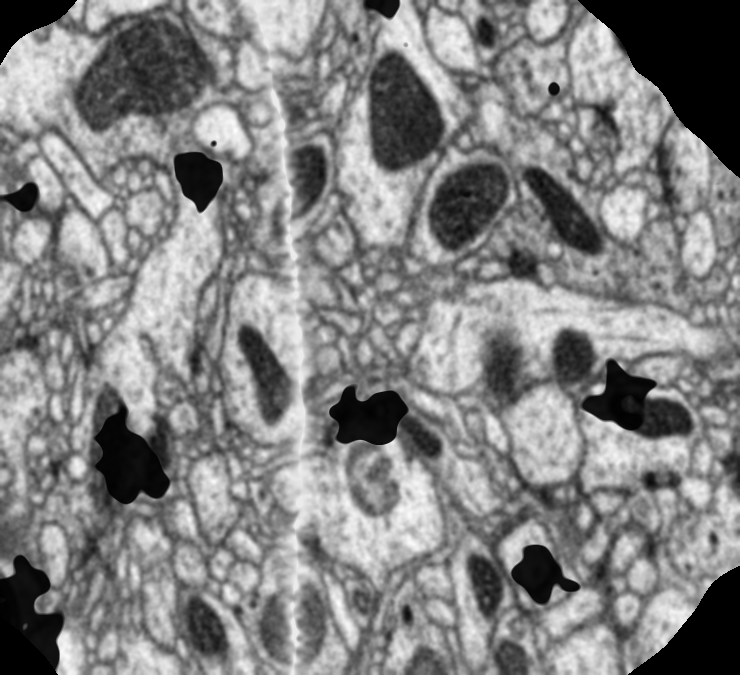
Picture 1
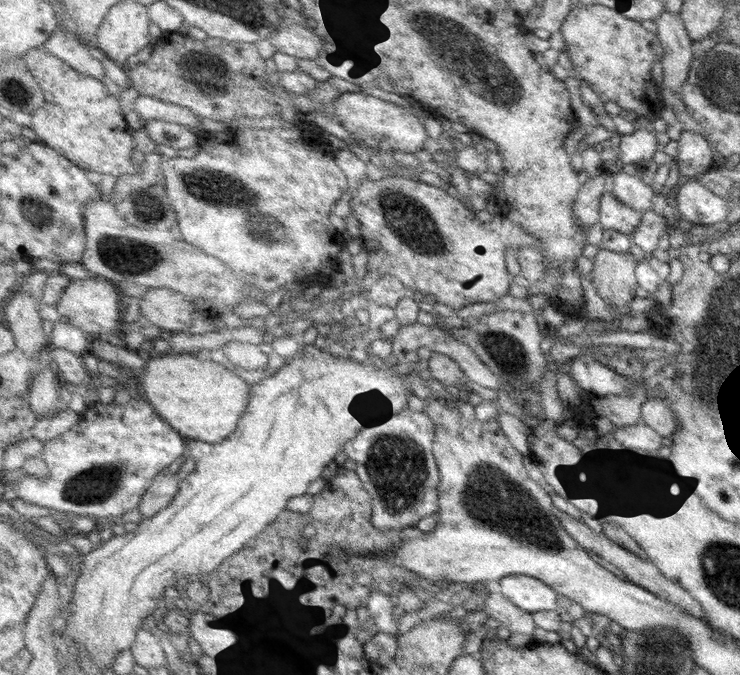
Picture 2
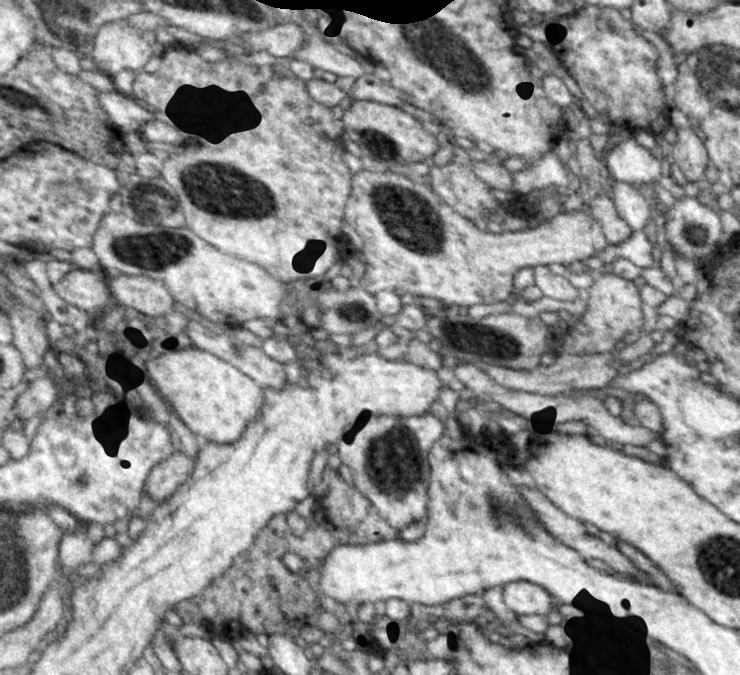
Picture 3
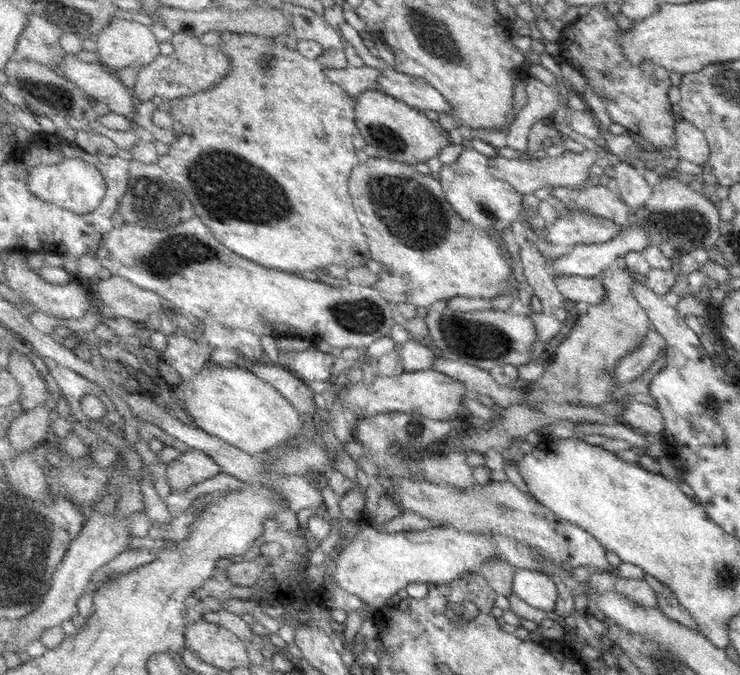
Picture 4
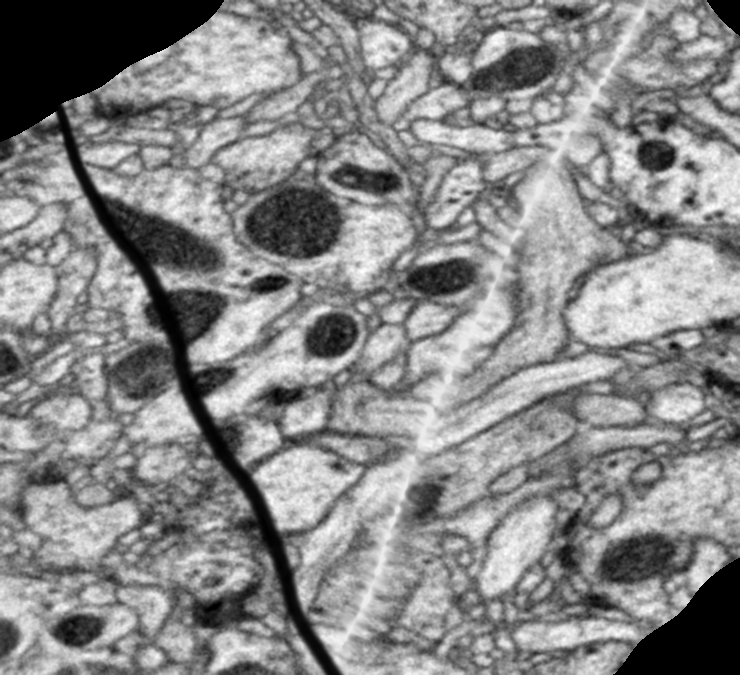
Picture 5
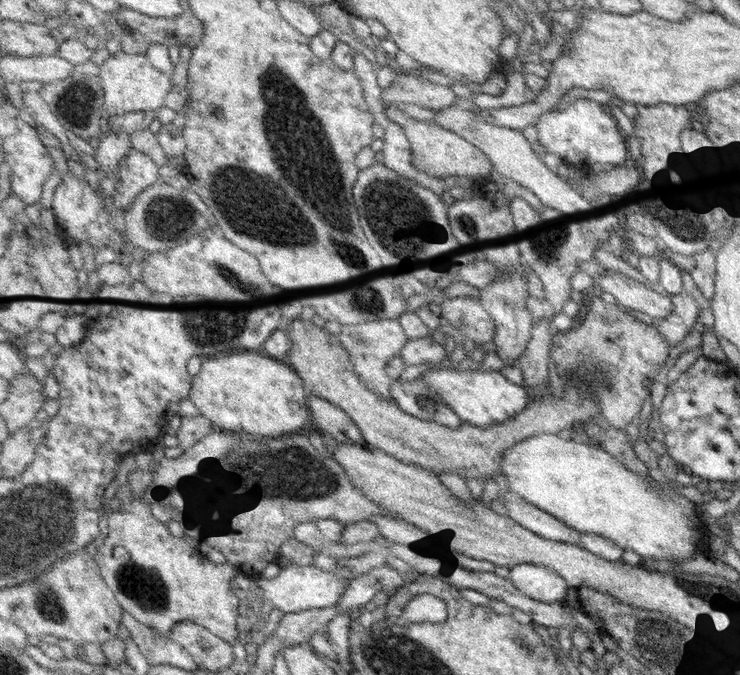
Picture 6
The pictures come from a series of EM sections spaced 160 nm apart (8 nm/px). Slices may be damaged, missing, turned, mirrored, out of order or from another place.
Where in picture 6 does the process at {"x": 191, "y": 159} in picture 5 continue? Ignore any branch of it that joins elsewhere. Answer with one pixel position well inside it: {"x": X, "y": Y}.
{"x": 405, "y": 89}

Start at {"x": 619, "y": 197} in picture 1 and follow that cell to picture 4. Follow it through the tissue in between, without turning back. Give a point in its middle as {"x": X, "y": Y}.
{"x": 316, "y": 646}

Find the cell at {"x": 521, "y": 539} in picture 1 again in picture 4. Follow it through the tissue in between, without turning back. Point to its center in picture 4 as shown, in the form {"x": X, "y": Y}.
{"x": 71, "y": 302}

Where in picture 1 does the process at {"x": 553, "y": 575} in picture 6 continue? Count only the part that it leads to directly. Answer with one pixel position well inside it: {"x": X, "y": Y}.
{"x": 449, "y": 35}

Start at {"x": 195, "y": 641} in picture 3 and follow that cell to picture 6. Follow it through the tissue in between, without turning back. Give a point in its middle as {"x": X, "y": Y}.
{"x": 212, "y": 654}

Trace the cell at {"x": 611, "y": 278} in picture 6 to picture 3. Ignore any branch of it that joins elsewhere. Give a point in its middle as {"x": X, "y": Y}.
{"x": 553, "y": 286}

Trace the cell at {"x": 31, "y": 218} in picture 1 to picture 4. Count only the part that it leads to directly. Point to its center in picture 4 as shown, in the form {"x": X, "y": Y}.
{"x": 693, "y": 146}

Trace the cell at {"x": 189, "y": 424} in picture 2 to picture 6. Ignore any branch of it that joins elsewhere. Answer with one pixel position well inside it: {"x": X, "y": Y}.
{"x": 252, "y": 394}

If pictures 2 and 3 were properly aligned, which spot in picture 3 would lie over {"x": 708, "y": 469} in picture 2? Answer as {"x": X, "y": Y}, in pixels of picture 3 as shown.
{"x": 711, "y": 466}

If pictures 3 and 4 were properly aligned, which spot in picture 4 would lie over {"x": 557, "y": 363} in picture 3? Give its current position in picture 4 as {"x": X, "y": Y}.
{"x": 562, "y": 363}

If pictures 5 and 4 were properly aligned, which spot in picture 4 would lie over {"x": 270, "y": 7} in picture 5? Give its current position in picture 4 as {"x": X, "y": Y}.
{"x": 503, "y": 22}

